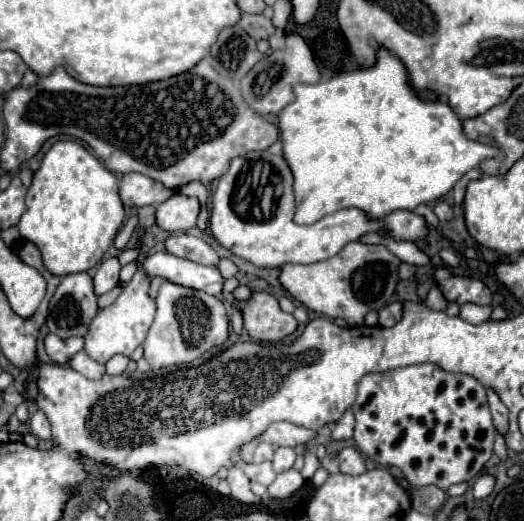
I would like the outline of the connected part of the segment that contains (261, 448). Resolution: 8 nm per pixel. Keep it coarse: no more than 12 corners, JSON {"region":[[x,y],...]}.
{"region":[[259,443],[253,463],[263,463],[273,457],[273,445]]}

